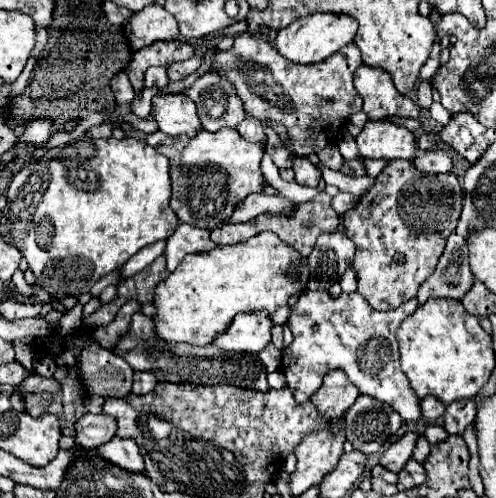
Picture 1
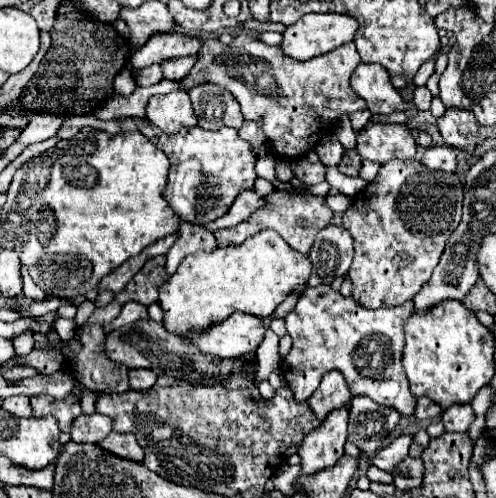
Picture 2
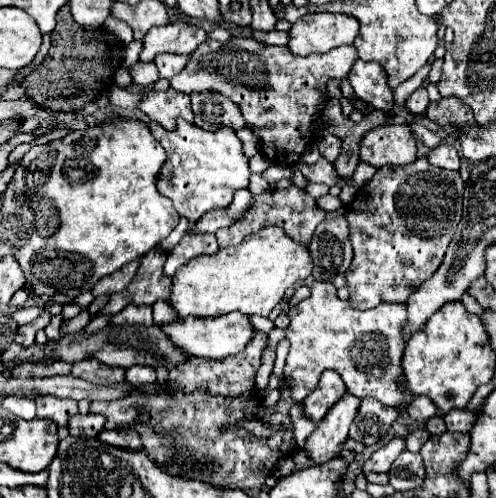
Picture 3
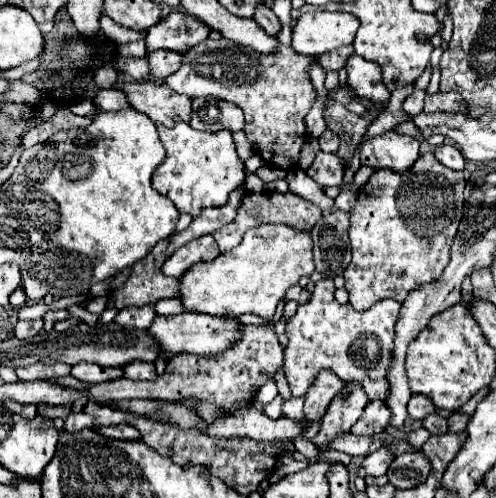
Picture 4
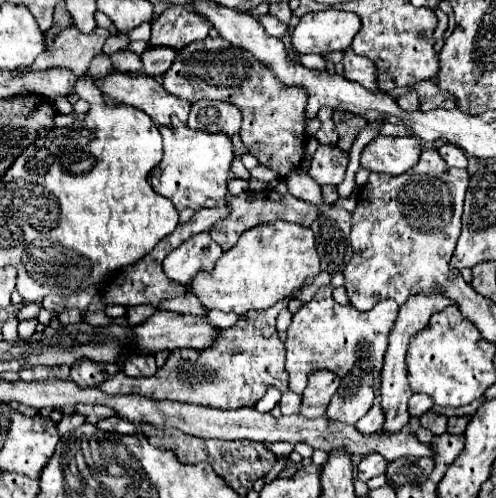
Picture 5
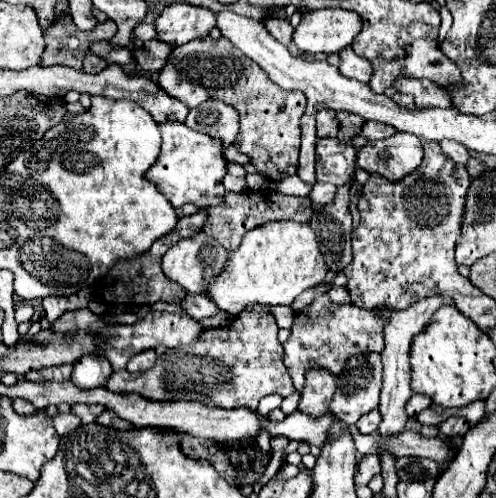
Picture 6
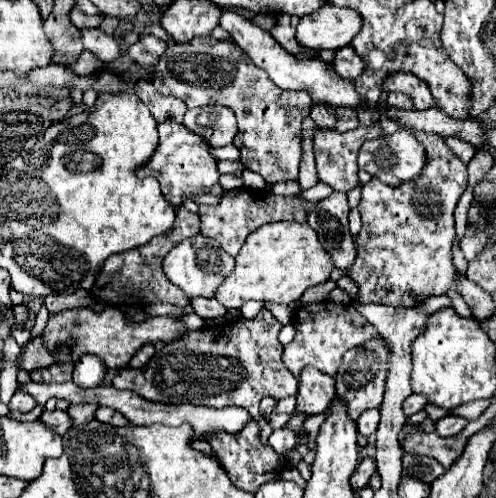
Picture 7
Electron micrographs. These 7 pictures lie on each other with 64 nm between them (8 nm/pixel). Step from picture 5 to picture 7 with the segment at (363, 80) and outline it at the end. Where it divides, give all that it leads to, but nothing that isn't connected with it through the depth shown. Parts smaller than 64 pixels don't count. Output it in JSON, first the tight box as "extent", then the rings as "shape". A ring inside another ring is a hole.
{"extent":[332,46,364,80],"shape":[[[344,46],[338,48],[334,52],[334,62],[332,66],[336,68],[336,72],[346,78],[346,80],[354,80],[356,76],[360,76],[360,72],[364,70],[364,62],[360,60],[360,56],[356,54],[356,50],[352,46]]]}

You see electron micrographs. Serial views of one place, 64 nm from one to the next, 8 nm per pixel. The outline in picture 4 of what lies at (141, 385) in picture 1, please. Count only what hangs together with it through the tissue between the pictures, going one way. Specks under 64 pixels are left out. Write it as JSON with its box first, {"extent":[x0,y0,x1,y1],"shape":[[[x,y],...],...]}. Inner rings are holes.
{"extent":[124,360,156,380],"shape":[[[132,360],[124,366],[124,376],[130,380],[152,380],[156,378],[156,368],[152,362]]]}

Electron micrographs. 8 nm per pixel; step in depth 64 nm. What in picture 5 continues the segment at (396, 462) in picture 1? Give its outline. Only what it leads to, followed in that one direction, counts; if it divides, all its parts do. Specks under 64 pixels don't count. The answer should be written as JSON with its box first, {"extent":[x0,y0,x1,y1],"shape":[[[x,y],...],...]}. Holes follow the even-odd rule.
{"extent":[358,454,386,482],"shape":[[[368,454],[362,458],[362,462],[358,464],[358,480],[368,482],[374,476],[380,476],[386,472],[386,460],[380,454]]]}

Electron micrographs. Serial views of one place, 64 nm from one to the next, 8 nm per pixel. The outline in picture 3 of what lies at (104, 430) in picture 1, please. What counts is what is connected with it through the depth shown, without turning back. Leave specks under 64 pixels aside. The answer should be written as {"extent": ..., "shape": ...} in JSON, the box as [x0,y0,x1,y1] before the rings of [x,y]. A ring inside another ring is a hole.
{"extent":[68,414,106,438],"shape":[[[74,414],[72,420],[68,422],[68,430],[72,436],[86,436],[86,438],[94,438],[100,428],[104,428],[106,418],[104,416],[96,416],[96,414]]]}

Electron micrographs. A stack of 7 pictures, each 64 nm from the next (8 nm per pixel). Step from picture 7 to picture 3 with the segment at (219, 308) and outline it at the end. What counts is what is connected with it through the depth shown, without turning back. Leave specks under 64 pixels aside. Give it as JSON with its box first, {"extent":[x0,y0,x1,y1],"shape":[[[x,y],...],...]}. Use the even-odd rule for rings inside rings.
{"extent":[152,300,176,326],"shape":[[[158,300],[158,302],[152,306],[152,310],[154,310],[154,322],[156,322],[158,326],[164,324],[164,322],[172,322],[172,320],[176,318],[176,310],[172,308],[170,302],[164,302],[164,300]]]}

